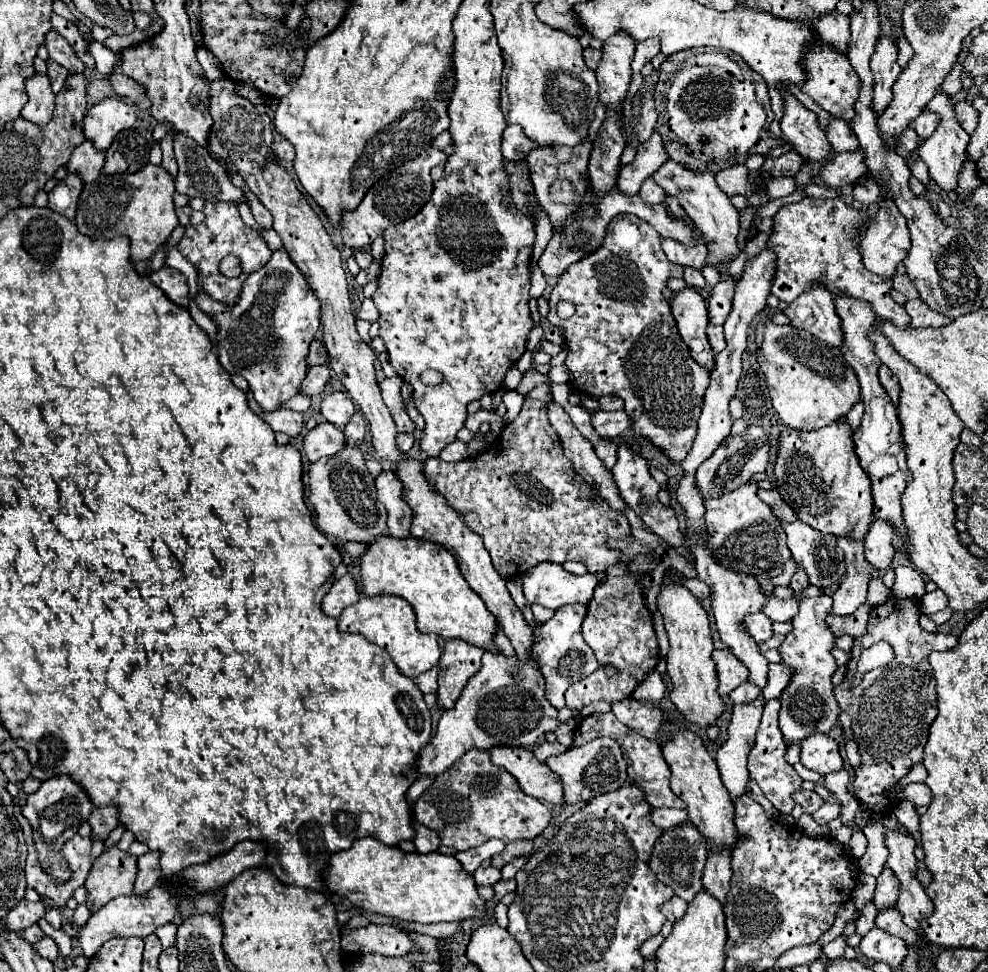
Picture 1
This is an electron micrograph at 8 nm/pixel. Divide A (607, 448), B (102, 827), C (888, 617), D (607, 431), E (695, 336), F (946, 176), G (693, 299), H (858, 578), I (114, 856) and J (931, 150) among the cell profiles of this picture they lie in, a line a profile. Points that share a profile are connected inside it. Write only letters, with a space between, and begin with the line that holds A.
A
B
C
D
E G
F J
H
I

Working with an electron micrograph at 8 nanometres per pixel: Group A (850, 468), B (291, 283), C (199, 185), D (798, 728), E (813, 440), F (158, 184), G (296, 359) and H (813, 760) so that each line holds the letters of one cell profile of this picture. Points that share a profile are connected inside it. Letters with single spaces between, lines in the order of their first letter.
A E
B G
C
D
F
H

